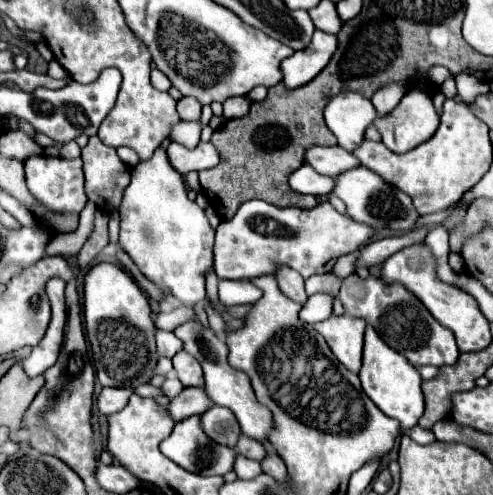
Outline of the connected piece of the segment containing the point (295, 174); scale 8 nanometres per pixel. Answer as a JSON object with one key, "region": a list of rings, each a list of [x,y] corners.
{"region":[[[302,165],[288,175],[288,185],[302,195],[328,195],[334,187],[334,179],[318,175],[310,165]]]}

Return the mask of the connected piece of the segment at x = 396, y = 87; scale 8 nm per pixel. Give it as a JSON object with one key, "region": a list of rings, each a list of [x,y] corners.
{"region":[[[390,83],[388,87],[382,87],[380,91],[376,91],[376,95],[372,95],[372,105],[376,107],[378,115],[382,117],[398,105],[398,101],[402,99],[404,93],[406,93],[406,87],[402,83]]]}

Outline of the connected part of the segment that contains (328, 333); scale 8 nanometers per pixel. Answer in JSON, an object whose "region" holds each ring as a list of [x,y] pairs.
{"region":[[[332,315],[326,321],[314,325],[316,331],[326,339],[336,359],[348,369],[358,373],[362,365],[362,339],[366,321],[350,315]]]}

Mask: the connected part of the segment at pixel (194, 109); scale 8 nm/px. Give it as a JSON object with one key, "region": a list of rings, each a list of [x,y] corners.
{"region":[[[182,97],[176,105],[176,111],[178,111],[182,121],[198,121],[200,119],[200,115],[198,115],[200,109],[202,109],[202,105],[198,107],[194,97]]]}

